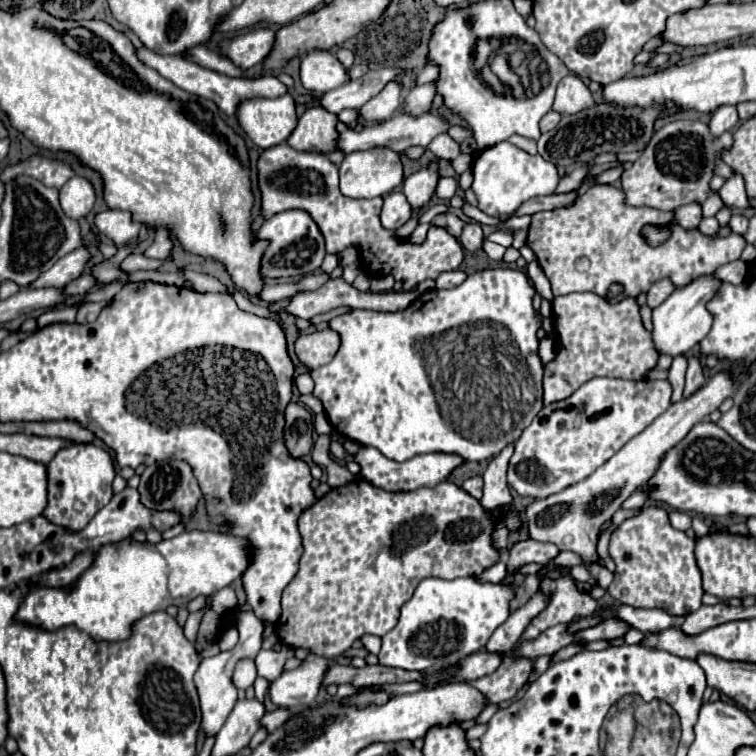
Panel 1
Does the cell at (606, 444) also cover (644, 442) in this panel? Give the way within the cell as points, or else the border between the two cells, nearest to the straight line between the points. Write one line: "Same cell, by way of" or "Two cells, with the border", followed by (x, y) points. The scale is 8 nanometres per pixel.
Two cells, with the border (571, 486), (590, 477), (633, 437), (642, 433), (659, 415), (665, 413), (672, 404)

